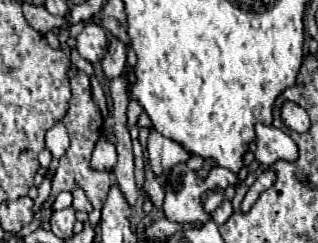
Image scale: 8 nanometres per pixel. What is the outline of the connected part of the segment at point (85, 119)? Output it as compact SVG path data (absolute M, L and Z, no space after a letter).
M77 72L73 78L71 78L71 102L69 102L69 110L63 118L63 124L69 132L69 140L71 140L71 146L69 150L61 156L59 160L59 168L53 176L53 190L51 190L51 196L47 202L53 202L55 196L61 192L61 190L71 190L73 184L79 184L89 202L95 206L95 208L101 208L103 202L105 202L105 196L107 196L107 190L113 182L113 174L109 170L105 172L95 172L89 168L89 158L91 158L91 152L103 132L103 118L101 118L101 112L97 108L97 104L93 102L91 98L91 84L89 84L89 76L85 72Z

